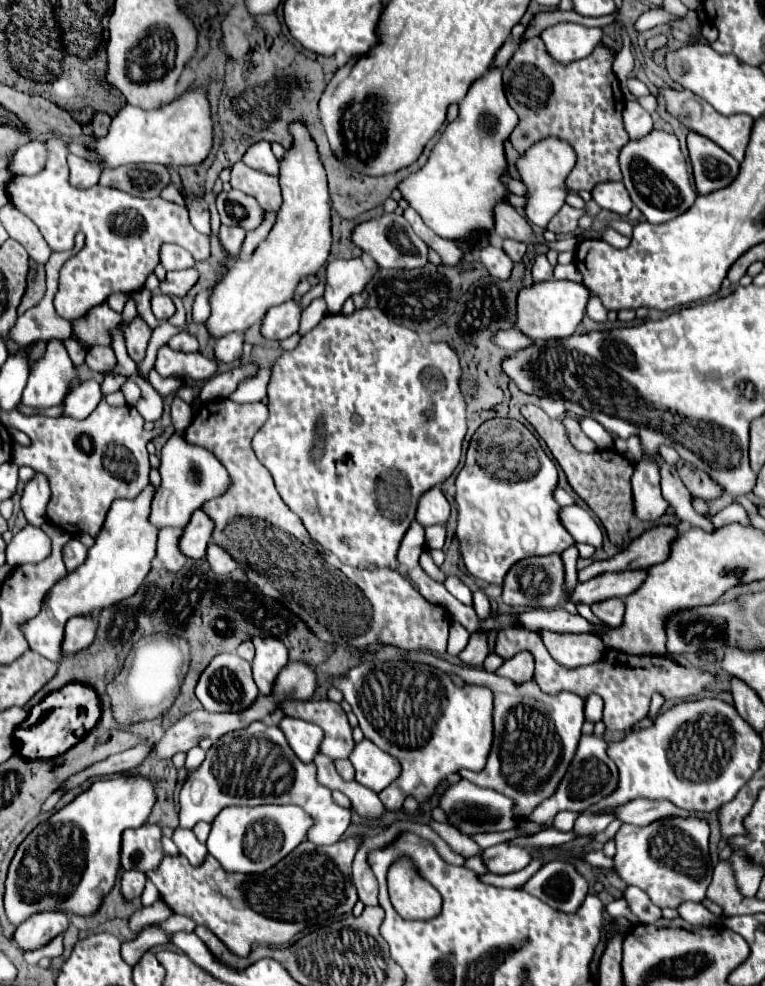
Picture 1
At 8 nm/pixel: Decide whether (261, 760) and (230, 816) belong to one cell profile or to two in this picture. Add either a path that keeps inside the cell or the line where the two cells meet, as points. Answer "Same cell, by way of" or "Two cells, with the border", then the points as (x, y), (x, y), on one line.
Two cells, with the border (211, 824), (224, 807), (294, 804), (304, 809), (313, 819), (312, 828), (307, 832), (306, 840)

